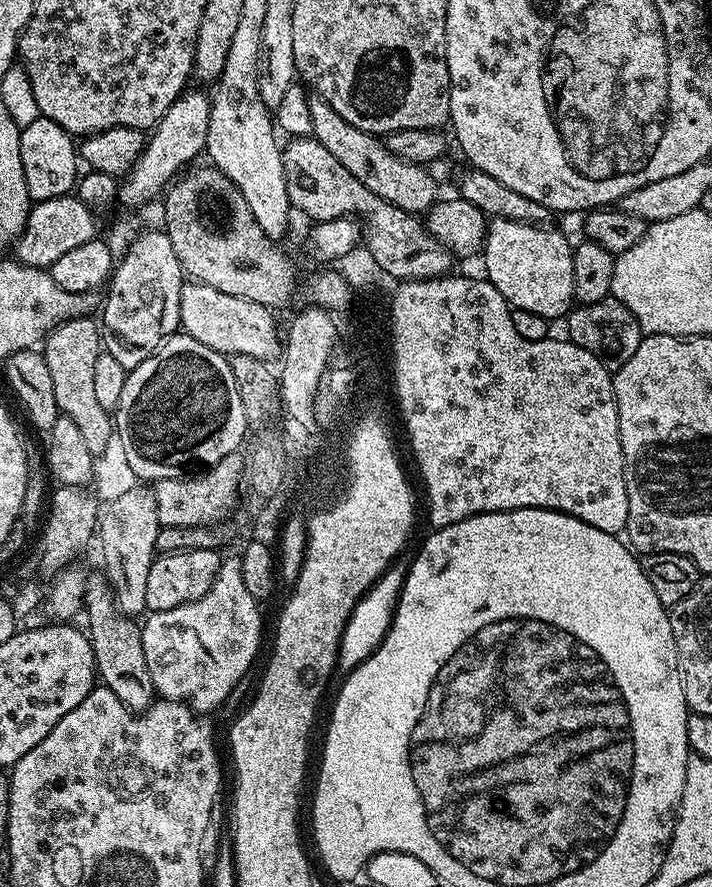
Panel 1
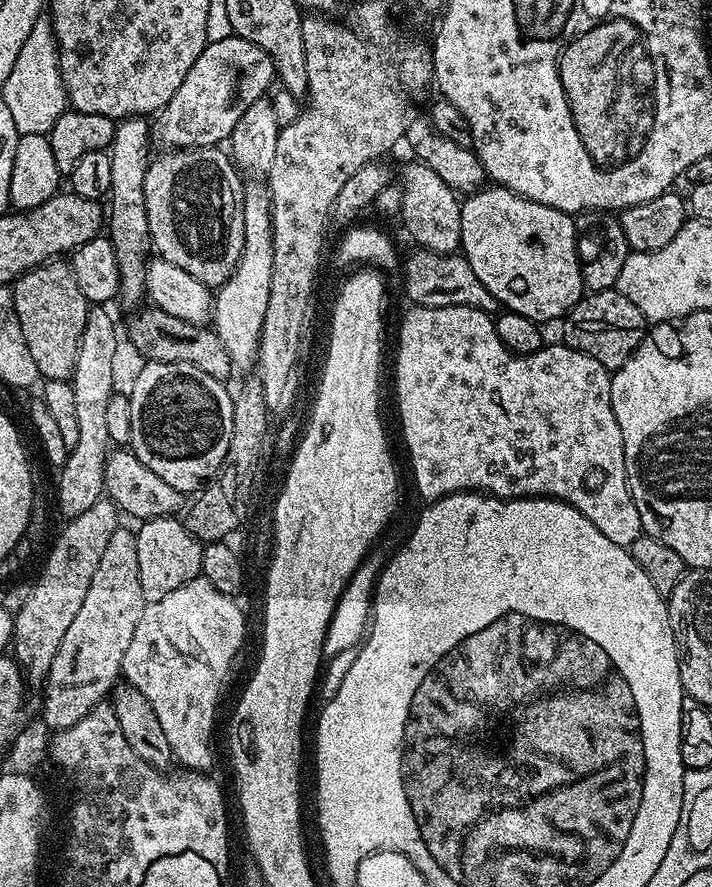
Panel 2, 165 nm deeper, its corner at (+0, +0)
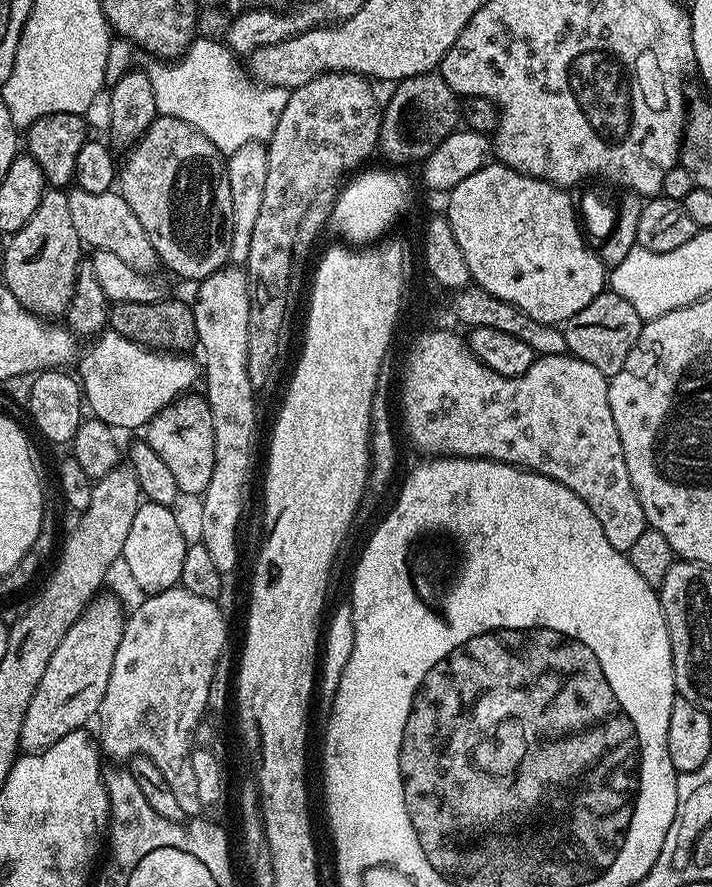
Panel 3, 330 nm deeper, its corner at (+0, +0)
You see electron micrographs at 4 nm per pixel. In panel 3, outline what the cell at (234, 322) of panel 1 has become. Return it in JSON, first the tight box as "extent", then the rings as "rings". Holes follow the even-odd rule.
{"extent":[67,186,153,264],"rings":[[[72,186],[67,189],[67,193],[74,230],[78,230],[81,245],[88,247],[89,244],[89,249],[97,252],[118,254],[118,258],[122,258],[122,262],[127,264],[141,262],[140,260],[153,255],[150,238],[146,238],[142,222],[138,222],[134,210],[126,206],[126,198],[122,198],[119,191],[90,194],[86,190]]]}

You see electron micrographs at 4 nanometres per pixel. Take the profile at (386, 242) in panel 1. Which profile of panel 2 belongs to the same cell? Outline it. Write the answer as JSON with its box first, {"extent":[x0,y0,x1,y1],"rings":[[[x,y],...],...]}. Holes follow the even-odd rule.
{"extent":[403,247,498,314],"rings":[[[422,247],[409,254],[403,261],[404,292],[412,299],[413,305],[422,308],[438,306],[474,306],[489,314],[495,313],[498,301],[492,297],[490,290],[478,282],[478,274],[470,270],[468,261],[460,254],[437,254]]]}

